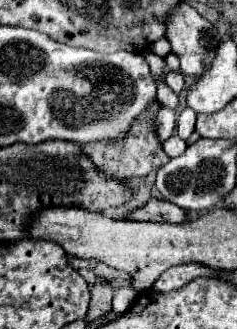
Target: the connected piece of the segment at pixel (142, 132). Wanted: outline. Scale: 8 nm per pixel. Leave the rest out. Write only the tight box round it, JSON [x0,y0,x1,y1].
[81,101,169,181]

